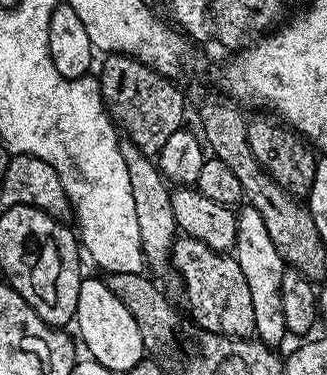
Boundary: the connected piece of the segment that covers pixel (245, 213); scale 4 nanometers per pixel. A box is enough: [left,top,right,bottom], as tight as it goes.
[233,206,288,349]

